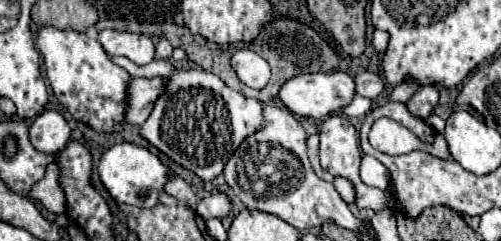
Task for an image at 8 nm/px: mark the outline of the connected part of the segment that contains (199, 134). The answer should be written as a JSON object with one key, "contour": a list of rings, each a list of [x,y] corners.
{"contour":[[[114,57],[112,61],[126,69],[130,77],[166,79],[162,95],[154,103],[146,123],[140,127],[140,135],[160,153],[192,171],[202,181],[212,181],[218,177],[242,139],[262,127],[262,103],[230,89],[214,73],[208,73],[200,67],[180,69],[164,59],[154,59],[148,65],[136,65],[126,57]]]}

